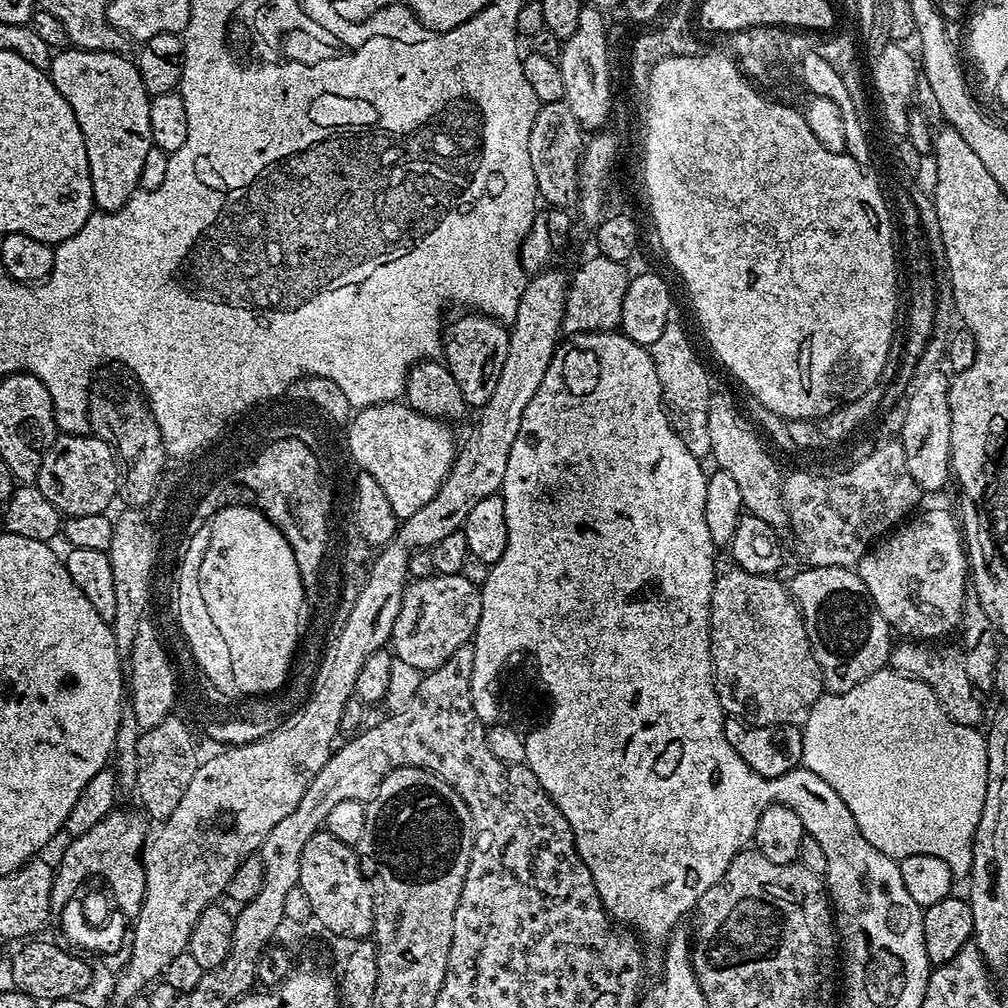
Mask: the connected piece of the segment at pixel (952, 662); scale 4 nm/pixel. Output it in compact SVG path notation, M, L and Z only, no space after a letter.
M900 642L892 649L890 657L891 671L914 678L918 682L926 682L934 690L938 702L946 710L946 714L956 724L965 724L968 728L976 728L985 719L986 711L980 705L981 697L970 682L970 674L966 674L964 653L959 647L944 648L939 652L934 646L921 646L916 642Z

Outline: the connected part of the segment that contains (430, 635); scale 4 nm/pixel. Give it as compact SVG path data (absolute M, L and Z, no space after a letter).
M467 575L431 576L428 580L412 580L404 590L402 610L398 610L398 618L394 622L391 651L395 659L406 666L414 666L422 674L427 674L444 665L446 657L454 654L463 644L469 643L476 635L478 618L482 614L480 601L480 588L472 580L467 580Z

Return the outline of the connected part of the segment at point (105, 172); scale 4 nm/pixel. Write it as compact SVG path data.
M69 46L63 50L57 51L52 58L50 69L50 79L52 84L70 102L70 110L74 110L74 118L78 118L78 126L82 130L82 138L86 142L86 158L90 162L90 178L92 179L92 203L101 212L116 212L121 208L132 195L140 188L140 179L142 178L142 166L146 162L146 154L154 147L152 135L150 134L150 106L152 101L142 82L142 74L135 63L127 60L127 55L118 52L86 52L82 48Z

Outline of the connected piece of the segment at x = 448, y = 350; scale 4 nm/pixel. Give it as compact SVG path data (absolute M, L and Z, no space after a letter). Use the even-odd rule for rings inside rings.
M464 314L452 325L445 327L442 332L442 360L448 365L450 374L458 382L458 390L462 390L462 398L473 409L480 409L486 402L490 402L490 394L498 386L498 377L502 374L502 362L506 362L509 329L501 321L488 314Z

